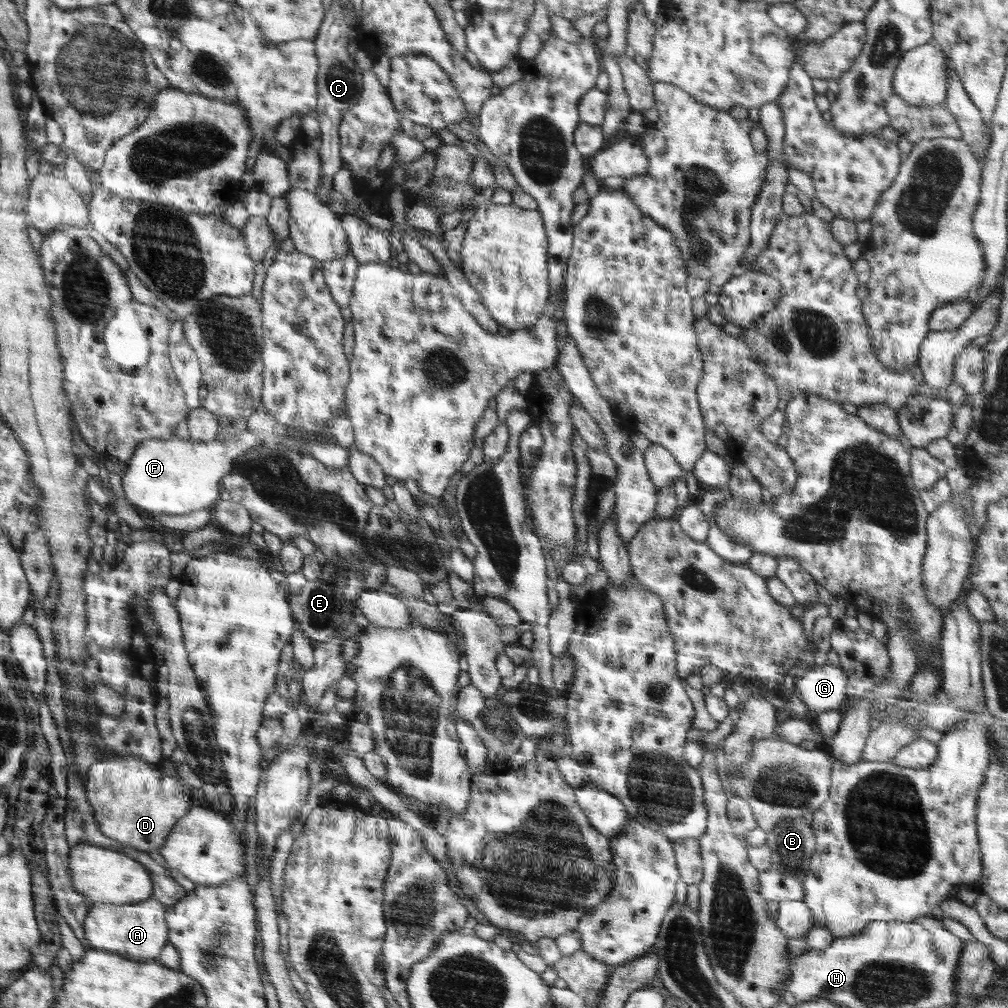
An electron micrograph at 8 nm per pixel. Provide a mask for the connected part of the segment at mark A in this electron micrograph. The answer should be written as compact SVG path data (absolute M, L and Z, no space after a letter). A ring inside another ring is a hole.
M153 897L130 905L114 905L94 902L87 909L83 929L85 939L92 949L105 950L126 956L138 962L146 962L161 956L169 942L169 925L165 904Z

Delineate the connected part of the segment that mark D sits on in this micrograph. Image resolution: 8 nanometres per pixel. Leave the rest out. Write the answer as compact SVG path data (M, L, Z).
M112 756L111 759L102 759L88 770L88 781L84 785L86 800L92 807L99 831L112 840L128 845L131 851L150 853L159 850L177 822L192 809L192 790L188 790L172 775L167 775L160 767L150 766L140 758Z

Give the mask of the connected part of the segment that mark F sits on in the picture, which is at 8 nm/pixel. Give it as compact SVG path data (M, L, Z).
M252 428L234 434L228 440L218 437L211 441L169 438L144 441L137 446L122 477L126 500L137 510L152 514L188 514L202 508L212 508L220 492L220 480L233 472L237 458L256 446L265 445Z

